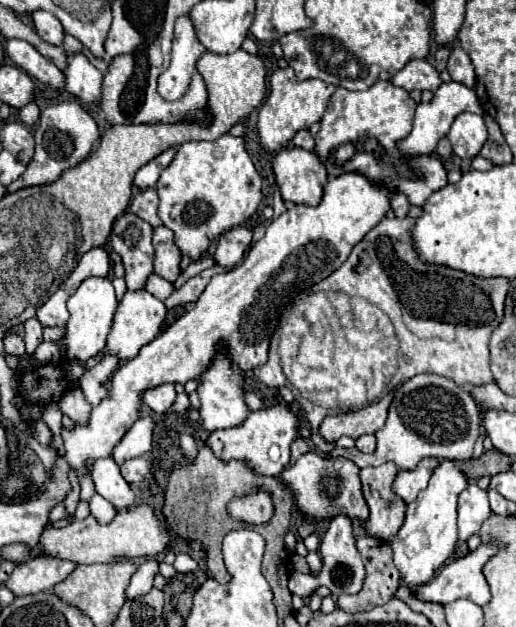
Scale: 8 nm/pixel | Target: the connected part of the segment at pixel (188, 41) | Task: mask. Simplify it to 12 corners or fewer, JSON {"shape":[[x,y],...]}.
{"shape":[[189,16],[175,24],[171,64],[157,78],[163,100],[187,92],[205,50]]}

